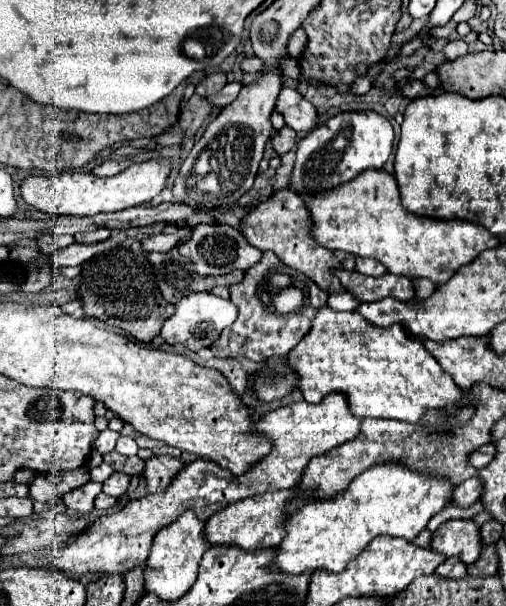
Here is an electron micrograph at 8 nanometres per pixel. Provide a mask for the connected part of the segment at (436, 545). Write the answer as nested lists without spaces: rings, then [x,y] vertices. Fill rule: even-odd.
[[[469,519],[445,521],[431,537],[431,549],[445,557],[459,557],[465,565],[477,561],[481,553],[479,527]]]

